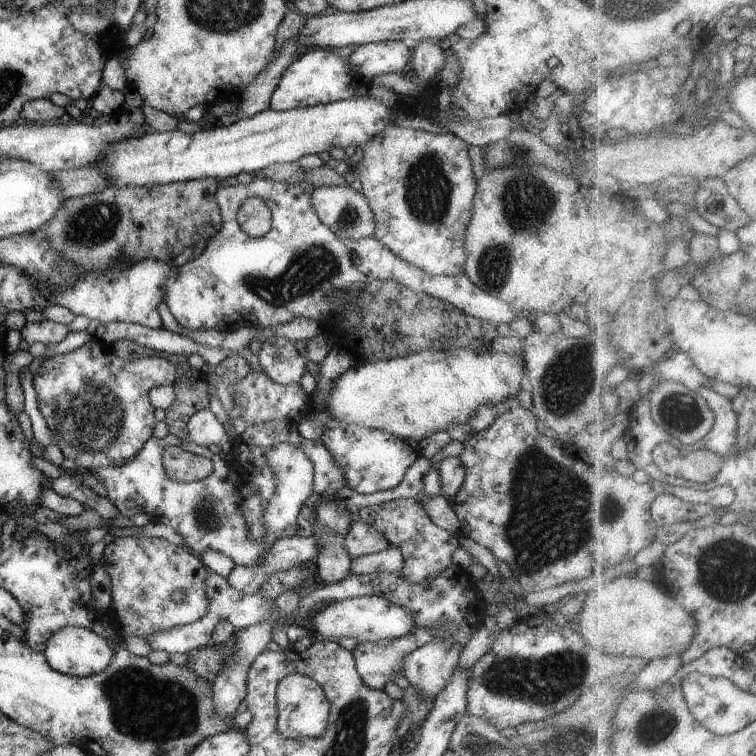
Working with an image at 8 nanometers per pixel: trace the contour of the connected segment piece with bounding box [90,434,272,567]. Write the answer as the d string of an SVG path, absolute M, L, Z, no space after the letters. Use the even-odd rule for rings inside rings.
M169 434L161 439L150 437L136 454L136 458L130 459L122 466L100 467L90 473L94 473L106 485L107 498L126 518L145 512L154 522L170 526L181 534L182 545L195 554L218 551L237 565L253 567L272 546L272 540L250 539L249 526L241 507L244 499L240 496L236 482L228 477L233 466L234 464L225 461L222 456L212 453L208 447ZM165 446L181 446L192 454L210 459L213 462L212 472L199 481L174 482L163 467L162 451Z

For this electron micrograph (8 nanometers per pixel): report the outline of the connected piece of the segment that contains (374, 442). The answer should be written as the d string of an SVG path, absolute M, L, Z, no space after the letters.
M310 411L312 420L324 422L324 433L319 441L334 457L337 467L344 473L346 484L357 493L372 494L393 489L402 482L406 469L419 457L419 447L411 442L395 437L393 434L378 430L349 425L324 411Z

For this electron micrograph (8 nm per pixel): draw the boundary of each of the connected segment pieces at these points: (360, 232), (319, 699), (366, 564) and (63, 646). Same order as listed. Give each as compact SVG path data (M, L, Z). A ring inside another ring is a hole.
M322 185L313 192L313 205L318 218L339 237L361 241L375 234L377 226L366 196L350 185Z
M300 673L285 676L277 684L276 691L278 730L289 739L319 737L330 722L330 703L324 689L312 678Z
M390 546L379 553L370 553L351 558L351 572L357 575L401 571L405 557L397 547Z
M66 625L50 635L44 646L43 655L52 670L71 677L87 677L104 670L114 656L113 639L107 635L95 633L91 628Z

